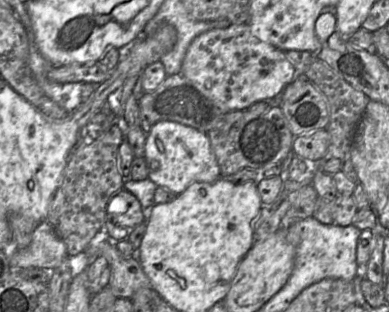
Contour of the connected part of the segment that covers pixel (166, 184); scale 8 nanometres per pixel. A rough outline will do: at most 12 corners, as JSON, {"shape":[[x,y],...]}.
{"shape":[[159,121],[148,179],[179,195],[223,177],[206,133]]}

